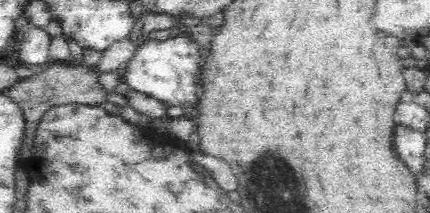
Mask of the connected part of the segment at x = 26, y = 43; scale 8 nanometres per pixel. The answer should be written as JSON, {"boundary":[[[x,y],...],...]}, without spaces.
{"boundary":[[[27,22],[19,37],[19,57],[22,61],[31,65],[43,65],[45,62],[51,62],[49,44],[52,37],[45,28],[41,29],[41,27]]]}

